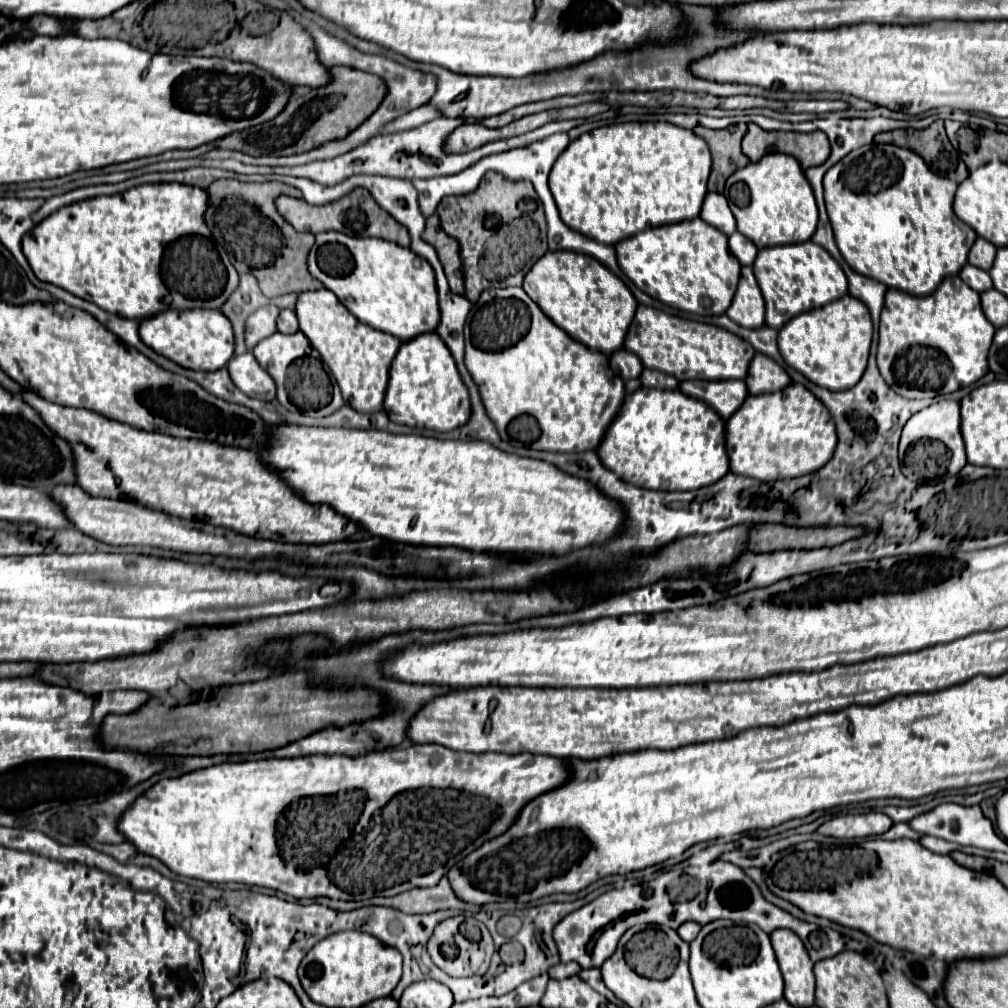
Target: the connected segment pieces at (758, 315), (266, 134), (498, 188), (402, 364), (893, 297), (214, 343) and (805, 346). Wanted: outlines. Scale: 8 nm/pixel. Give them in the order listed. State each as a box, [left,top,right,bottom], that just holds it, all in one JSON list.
[[727,267,765,327],[215,67,387,155],[437,171,547,303],[383,333,471,431],[877,275,995,399],[139,309,235,371],[779,295,873,391]]

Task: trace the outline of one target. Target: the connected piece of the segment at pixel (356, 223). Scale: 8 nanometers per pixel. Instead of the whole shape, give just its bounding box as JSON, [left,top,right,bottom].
[275,187,409,247]

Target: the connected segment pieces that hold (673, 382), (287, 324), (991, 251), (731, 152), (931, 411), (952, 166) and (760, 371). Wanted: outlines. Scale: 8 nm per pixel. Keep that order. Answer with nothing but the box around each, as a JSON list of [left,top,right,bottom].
[[639,369,679,389],[277,309,299,333],[969,237,997,271],[693,123,749,193],[899,401,967,479],[875,119,969,183],[745,353,791,395]]

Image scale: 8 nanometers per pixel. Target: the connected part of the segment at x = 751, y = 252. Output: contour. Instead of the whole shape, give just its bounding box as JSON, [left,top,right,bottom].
[729,231,757,265]

